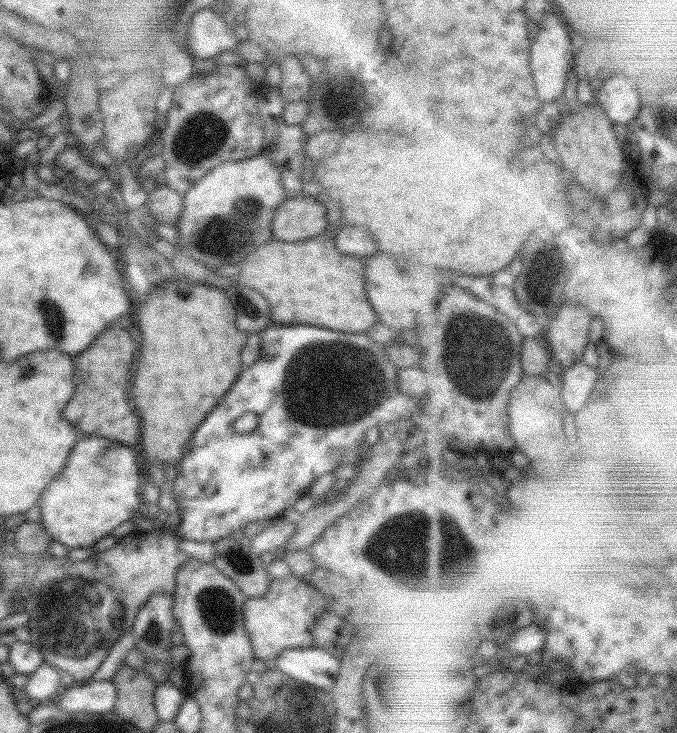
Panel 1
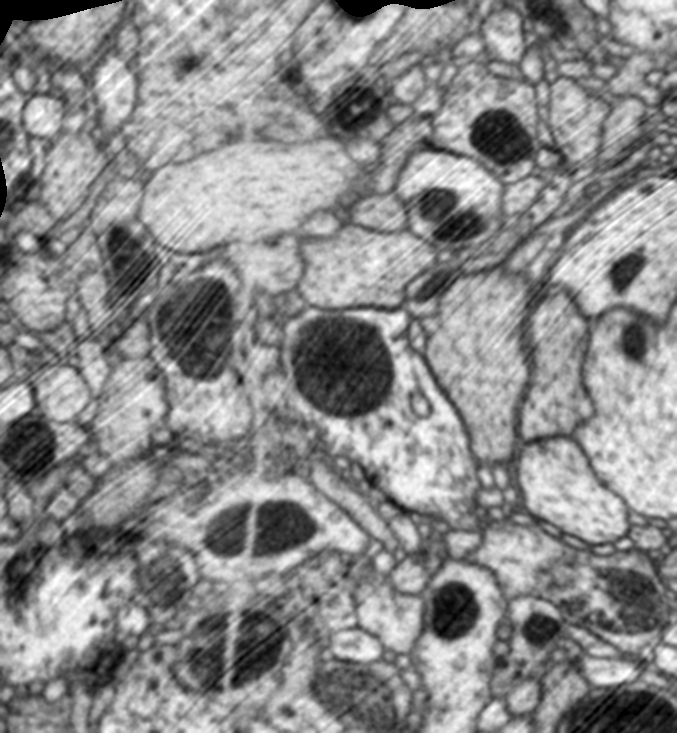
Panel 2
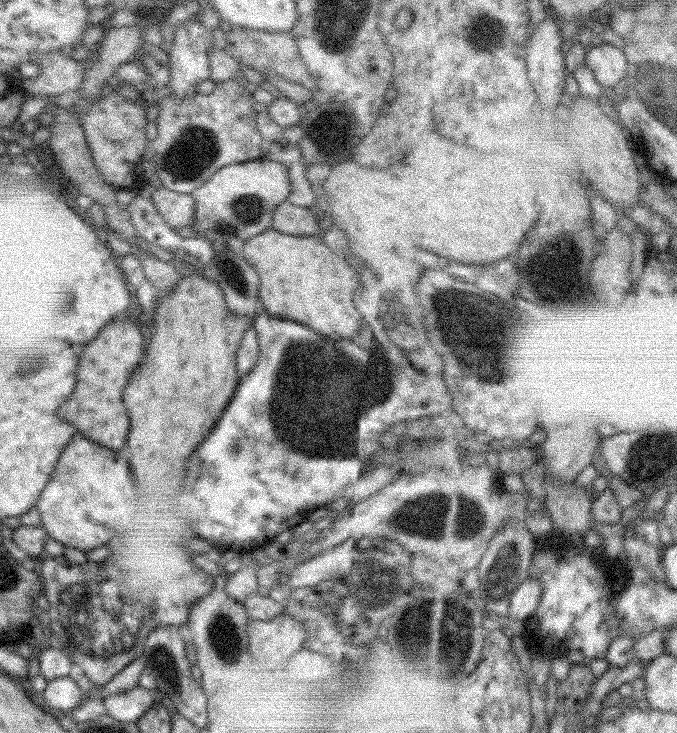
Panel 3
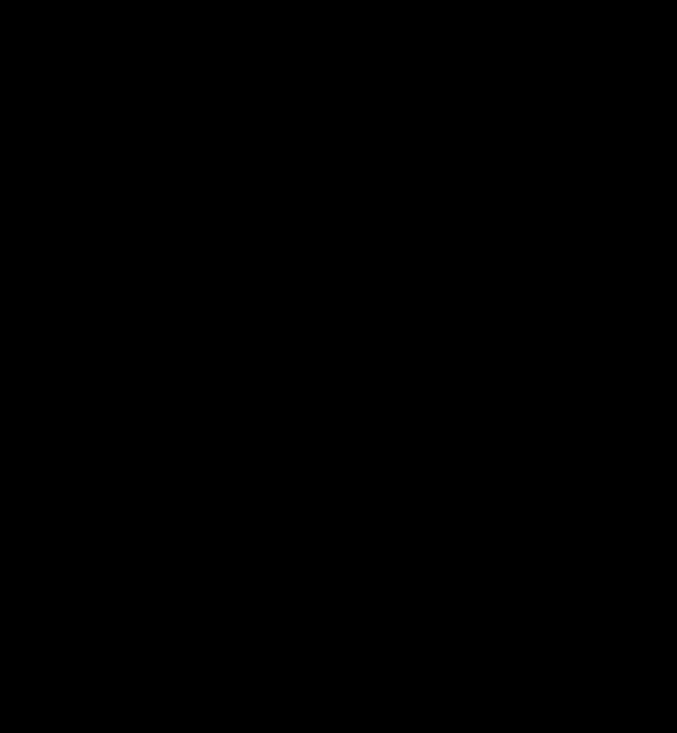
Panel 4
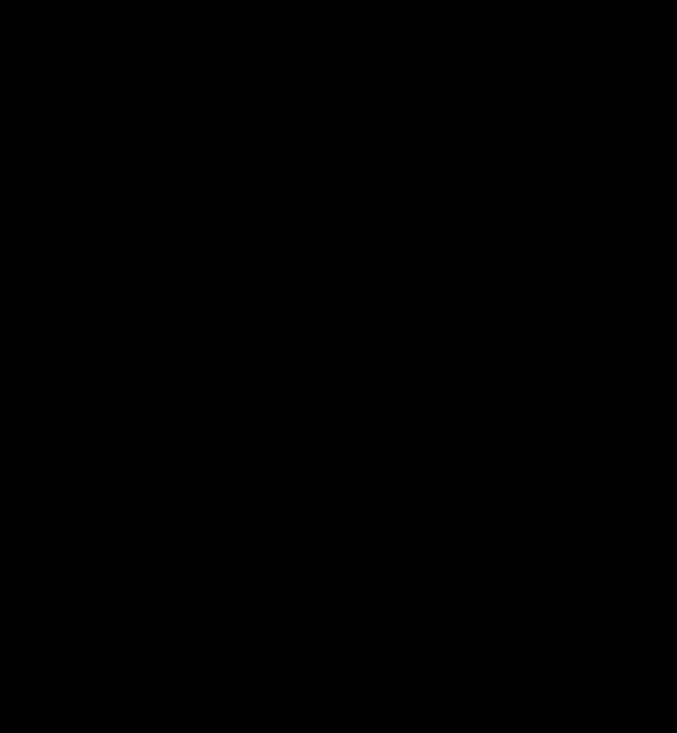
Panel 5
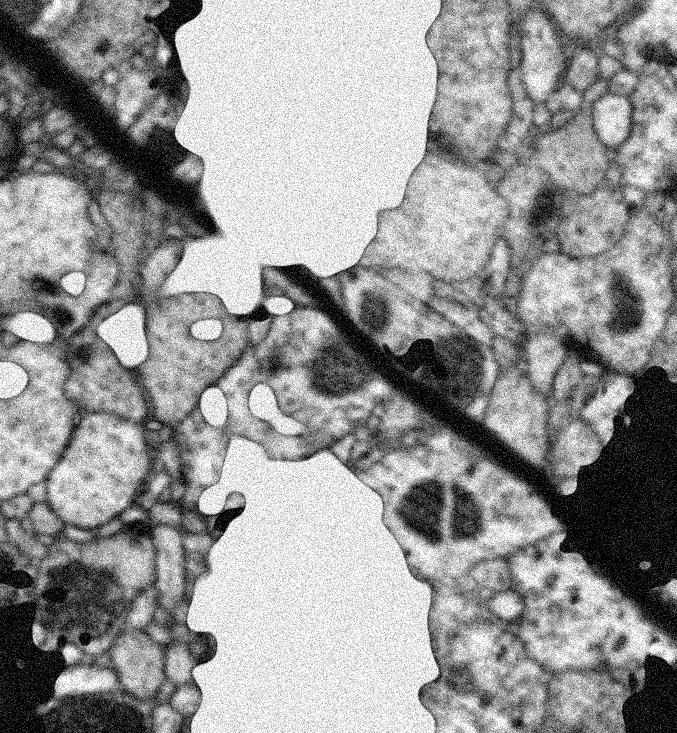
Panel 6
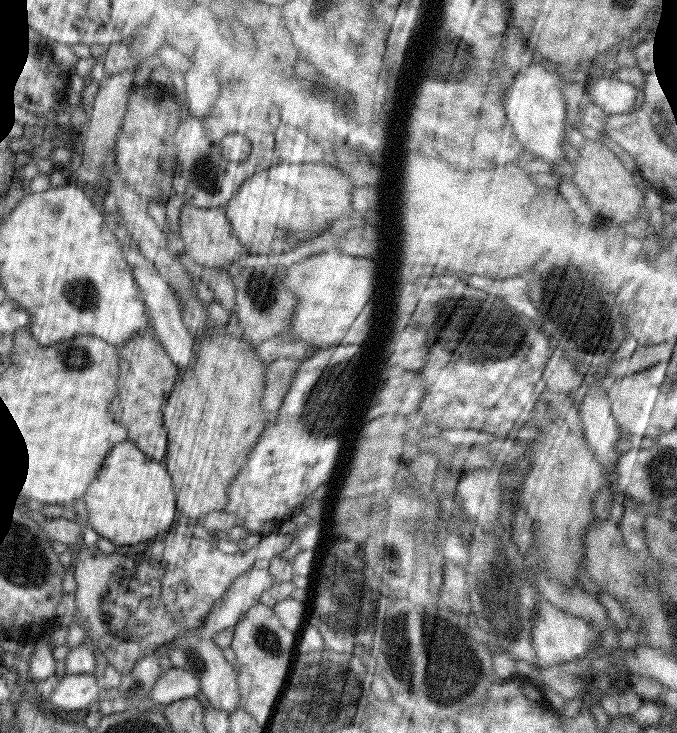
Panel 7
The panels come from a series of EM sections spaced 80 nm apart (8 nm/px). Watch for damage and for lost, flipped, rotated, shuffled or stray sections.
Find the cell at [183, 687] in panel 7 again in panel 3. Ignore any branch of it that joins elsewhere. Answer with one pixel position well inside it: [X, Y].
[130, 708]

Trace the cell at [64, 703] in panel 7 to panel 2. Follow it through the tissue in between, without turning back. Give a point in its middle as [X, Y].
[672, 661]

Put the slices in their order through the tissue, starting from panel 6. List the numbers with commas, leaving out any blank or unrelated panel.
6, 1, 2, 3, 7

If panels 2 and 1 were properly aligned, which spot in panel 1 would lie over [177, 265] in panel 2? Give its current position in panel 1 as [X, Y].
[496, 290]

